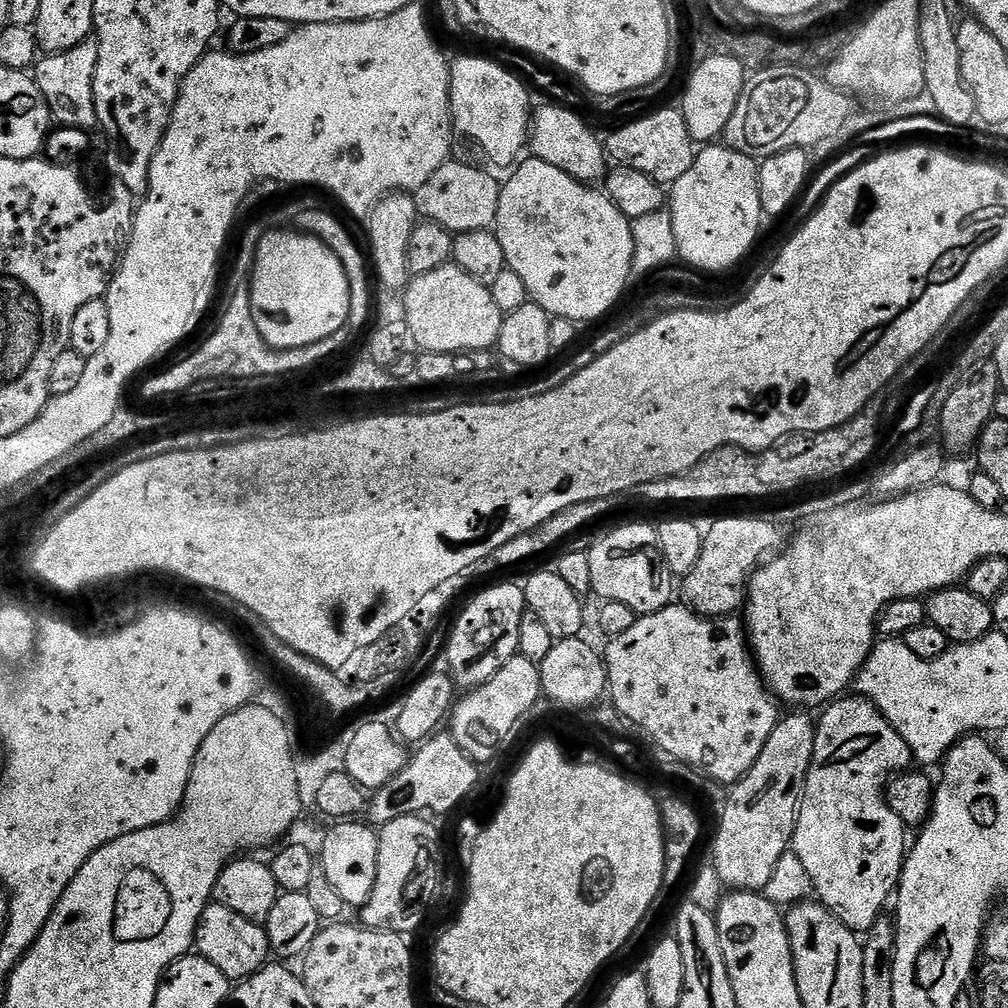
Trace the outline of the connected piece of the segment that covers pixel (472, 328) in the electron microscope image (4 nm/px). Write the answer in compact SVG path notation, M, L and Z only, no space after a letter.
M451 262L430 274L412 276L402 292L402 319L408 324L410 340L425 352L487 352L495 349L505 313L494 306L492 289L478 282Z

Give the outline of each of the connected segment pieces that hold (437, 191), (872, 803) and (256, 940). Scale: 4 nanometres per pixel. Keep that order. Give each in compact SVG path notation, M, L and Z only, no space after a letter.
M459 158L449 160L434 170L422 187L416 189L414 197L419 215L427 223L442 226L453 234L491 229L496 223L502 184L491 176L491 171L488 172L472 164L463 164Z
M848 694L843 698L833 700L819 715L820 714L820 720L818 716L818 719L815 721L816 737L814 738L814 752L810 758L808 773L804 776L804 790L800 793L800 810L796 814L796 829L792 835L790 848L802 862L806 874L810 874L812 892L815 893L815 895L820 895L817 896L819 903L829 908L832 913L834 913L844 925L851 928L853 932L864 934L867 933L868 929L874 926L874 922L885 911L884 903L886 903L887 900L889 903L894 889L900 883L900 872L904 868L904 857L906 855L904 832L906 833L906 825L902 822L902 818L898 818L898 814L894 814L894 810L890 810L886 799L886 781L897 774L903 773L905 769L909 767L910 753L906 742L902 742L900 735L888 725L884 716L877 711L874 705L859 694Z
M209 902L198 922L194 948L199 955L214 962L214 966L226 974L229 982L248 979L270 960L268 935L263 923L242 918L242 914L234 914L234 910L226 910L226 906L215 902Z

